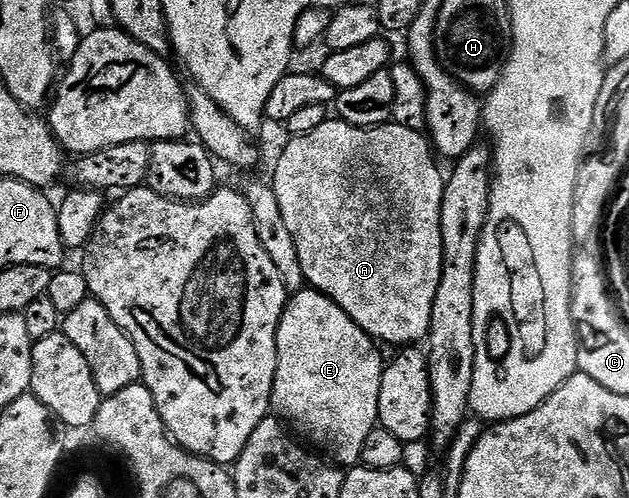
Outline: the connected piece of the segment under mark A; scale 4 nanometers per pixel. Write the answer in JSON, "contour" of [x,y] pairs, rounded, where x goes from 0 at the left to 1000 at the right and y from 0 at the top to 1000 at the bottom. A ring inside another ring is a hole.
{"contour":[[[521,239],[502,255],[502,263],[475,267],[459,277],[463,283],[448,299],[442,315],[442,333],[436,339],[432,378],[439,408],[445,408],[445,426],[452,432],[452,450],[471,488],[471,512],[477,512],[477,536],[482,558],[491,578],[506,582],[525,596],[572,655],[596,687],[615,685],[626,697],[652,697],[684,667],[687,608],[693,608],[693,576],[700,576],[700,544],[706,520],[703,494],[703,410],[711,357],[696,341],[692,301],[679,269],[663,259],[636,255],[625,247],[599,251],[596,259],[574,259],[542,239]]]}

